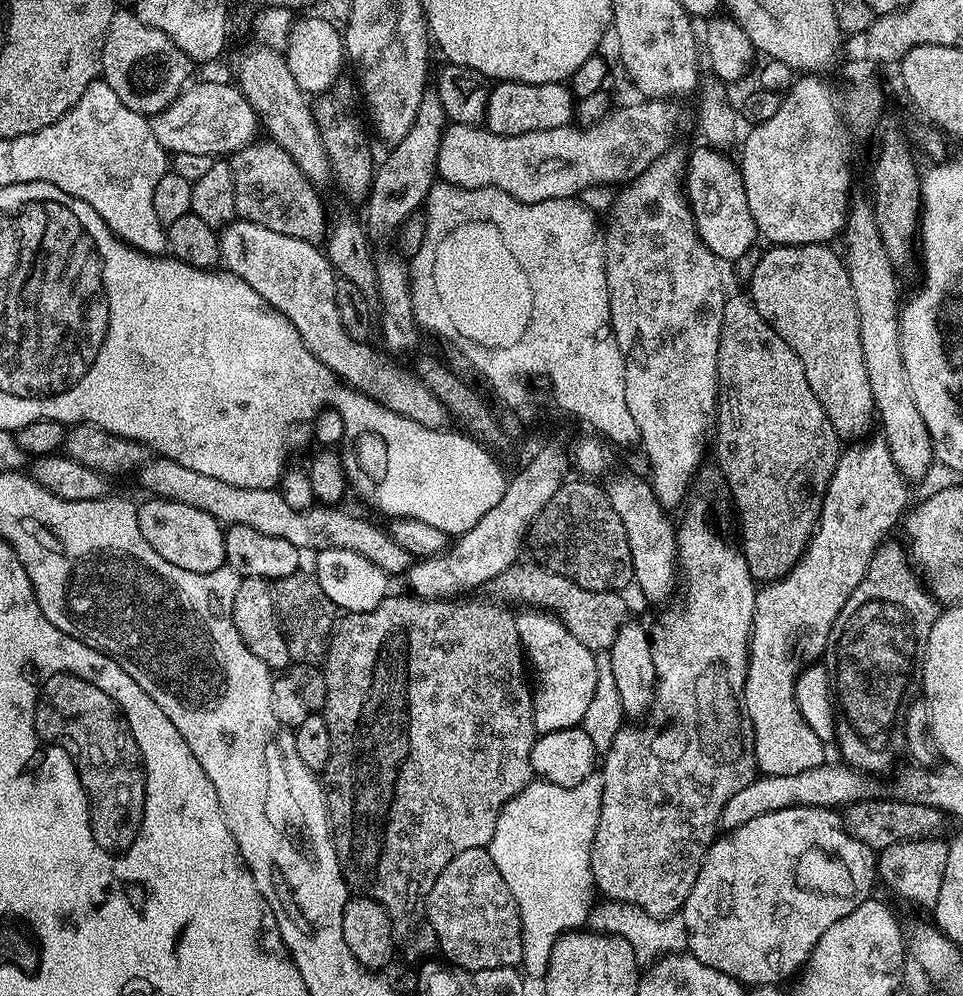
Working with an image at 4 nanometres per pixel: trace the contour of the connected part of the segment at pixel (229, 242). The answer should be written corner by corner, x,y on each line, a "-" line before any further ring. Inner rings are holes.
237,218
219,233
220,259
227,271
245,280
250,287
258,290
270,306
274,306
300,331
304,345
343,383
358,392
364,392
374,400
385,404
390,410
420,424
420,418
428,418
428,428
443,429
442,418
450,418
442,401
406,367
391,364
382,353
375,352
371,343
350,338
338,318
336,282
338,273
311,240
290,238
286,234
274,234
266,226
-
438,416
438,422
432,422

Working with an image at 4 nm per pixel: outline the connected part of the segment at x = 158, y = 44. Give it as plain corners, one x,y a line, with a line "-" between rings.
117,10
112,16
110,30
106,34
100,66
102,79
110,86
110,90
114,90
114,94
118,94
118,98
122,98
122,102
126,102
126,106
130,106
130,110
141,112
144,116
151,118
184,91
189,83
188,75
191,74
194,64
175,41
166,34
162,34
162,30
142,22
142,18
137,16
135,11

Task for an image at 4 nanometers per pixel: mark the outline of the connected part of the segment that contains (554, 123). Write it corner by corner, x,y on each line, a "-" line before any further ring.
517,80
499,81
488,93
483,123
499,136
526,134
534,130
554,130
571,125
574,95
567,83
523,84

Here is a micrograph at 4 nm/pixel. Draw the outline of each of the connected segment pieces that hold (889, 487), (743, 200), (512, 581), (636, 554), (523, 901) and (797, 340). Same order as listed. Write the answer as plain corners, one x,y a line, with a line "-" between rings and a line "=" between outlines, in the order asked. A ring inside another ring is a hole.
883,438
870,442
863,440
859,441
861,444
857,448
845,447
841,451
808,549
800,555
800,561
780,578
784,583
784,590
780,588
782,612
788,612
786,604
794,604
796,608
802,608
806,616
810,612
834,614
836,620
842,602
850,598
850,590
855,590
858,582
862,582
868,563
876,549
881,547
883,540
880,539
896,523
896,527
901,523
909,507
910,484
894,462
887,441
-
810,576
818,576
818,580
814,582
=
705,149
689,157
684,182
697,231
704,243
717,255
722,256
726,250
730,254
744,254
758,238
749,199
746,198
744,179
733,159
731,161
721,151
=
539,563
523,564
508,568
486,585
487,591
492,591
491,595
497,601
521,600
524,606
551,610
560,617
560,620
580,642
597,654
608,650
614,640
618,638
620,628
629,623
628,604
623,600
620,592
586,590
575,584
570,578
552,572
=
620,472
606,483
608,500
614,506
618,518
624,520
626,542
630,546
632,575
635,587
640,587
652,600
664,600
678,584
677,525
672,525
669,513
660,504
651,483
640,476
627,476
=
594,774
578,786
558,786
548,780
533,779
514,798
504,803
494,826
494,838
487,850
498,866
498,874
506,882
510,894
520,911
520,937
524,947
522,968
532,976
547,977
552,947
566,932
583,929
588,923
588,914
594,903
592,883
592,843
600,817
604,777
=
831,243
822,244
778,244
769,247
769,252
760,256
760,261
752,268
752,289
750,295
756,309
782,334
782,338
800,355
804,363
806,378
810,382
810,390
822,402
826,414
841,437
856,438
861,435
856,428
856,368
858,356
862,352
862,334
858,306
854,298
854,290
850,286
850,274
845,257
832,249

